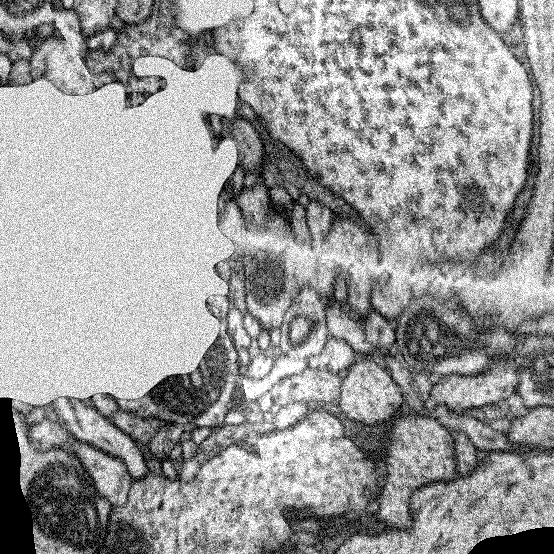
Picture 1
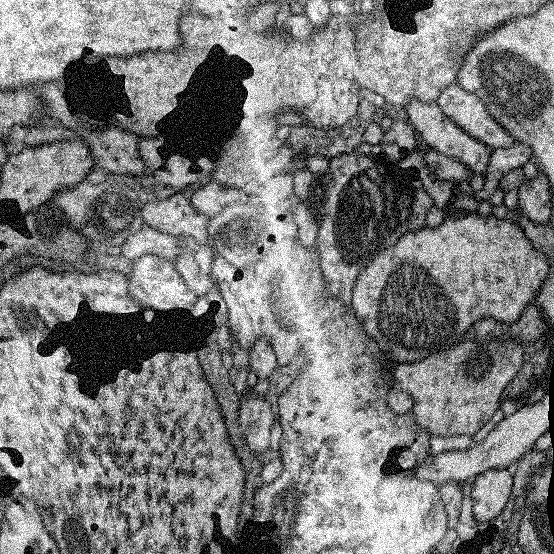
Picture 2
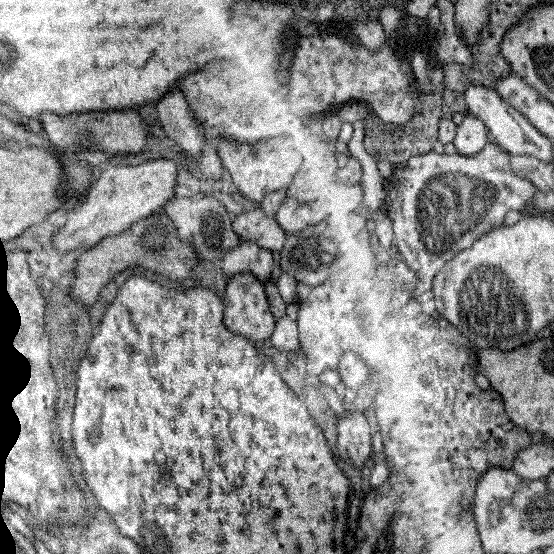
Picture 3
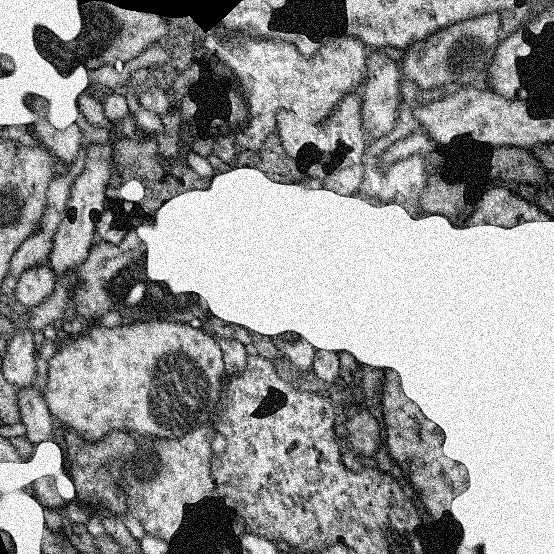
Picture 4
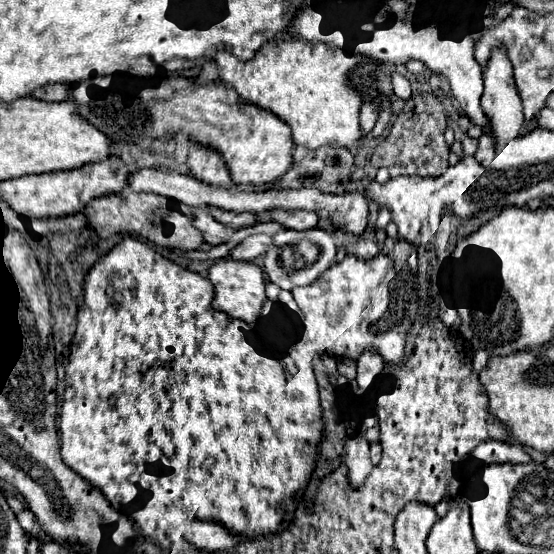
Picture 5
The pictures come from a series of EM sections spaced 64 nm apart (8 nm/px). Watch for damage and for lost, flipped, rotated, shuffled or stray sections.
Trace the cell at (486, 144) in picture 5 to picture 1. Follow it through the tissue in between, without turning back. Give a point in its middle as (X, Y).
(160, 446)

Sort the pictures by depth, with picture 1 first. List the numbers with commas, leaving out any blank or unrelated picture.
1, 2, 3, 4, 5

